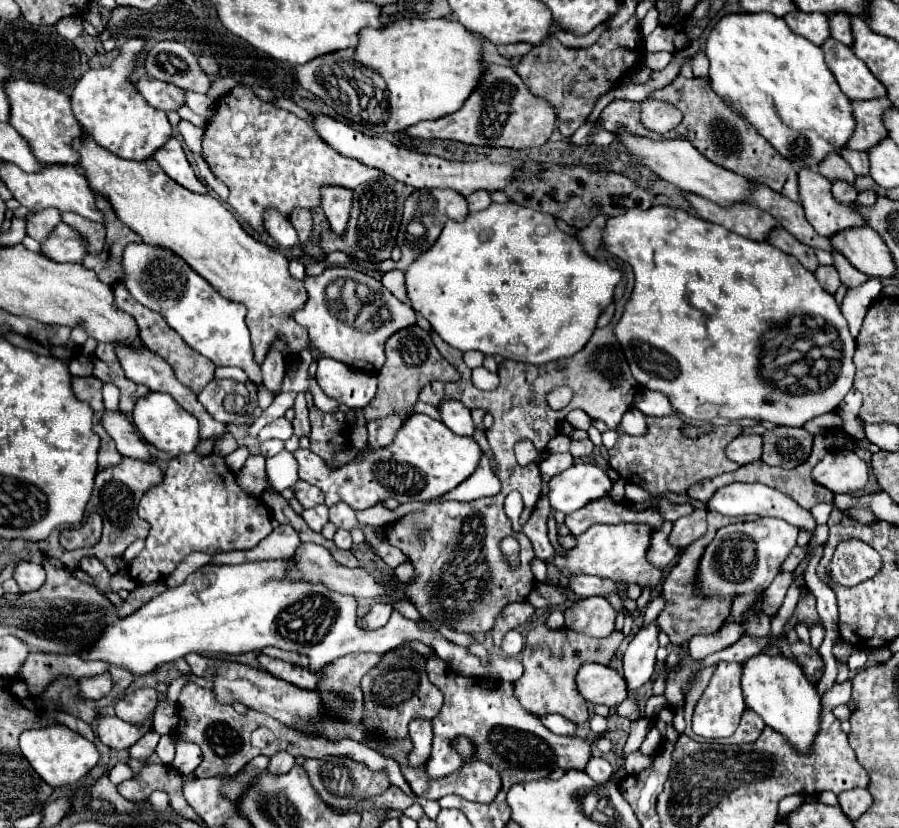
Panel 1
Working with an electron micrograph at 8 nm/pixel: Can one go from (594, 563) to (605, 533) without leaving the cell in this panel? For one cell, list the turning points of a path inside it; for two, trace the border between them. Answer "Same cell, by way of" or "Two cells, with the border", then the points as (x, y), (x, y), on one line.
Same cell, by way of (606, 551)

